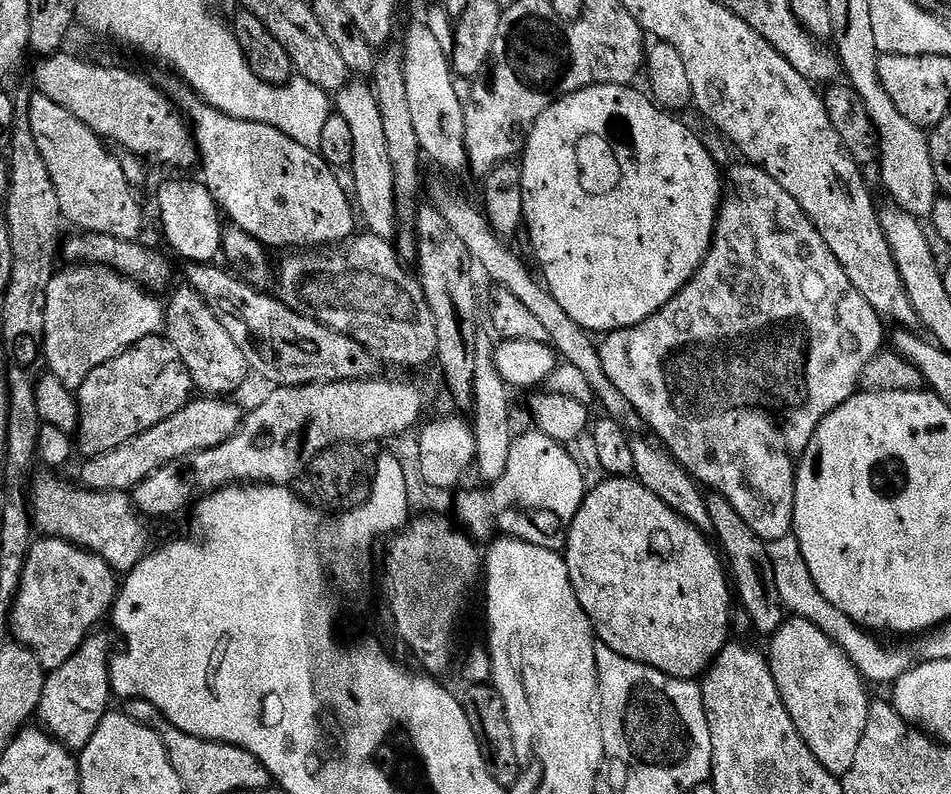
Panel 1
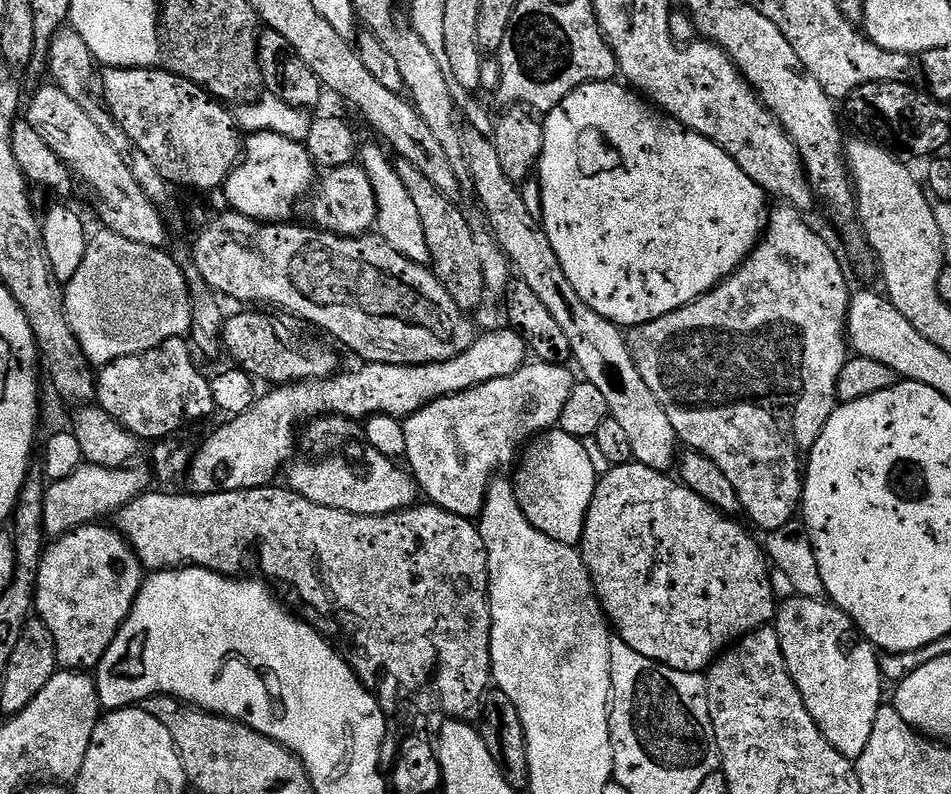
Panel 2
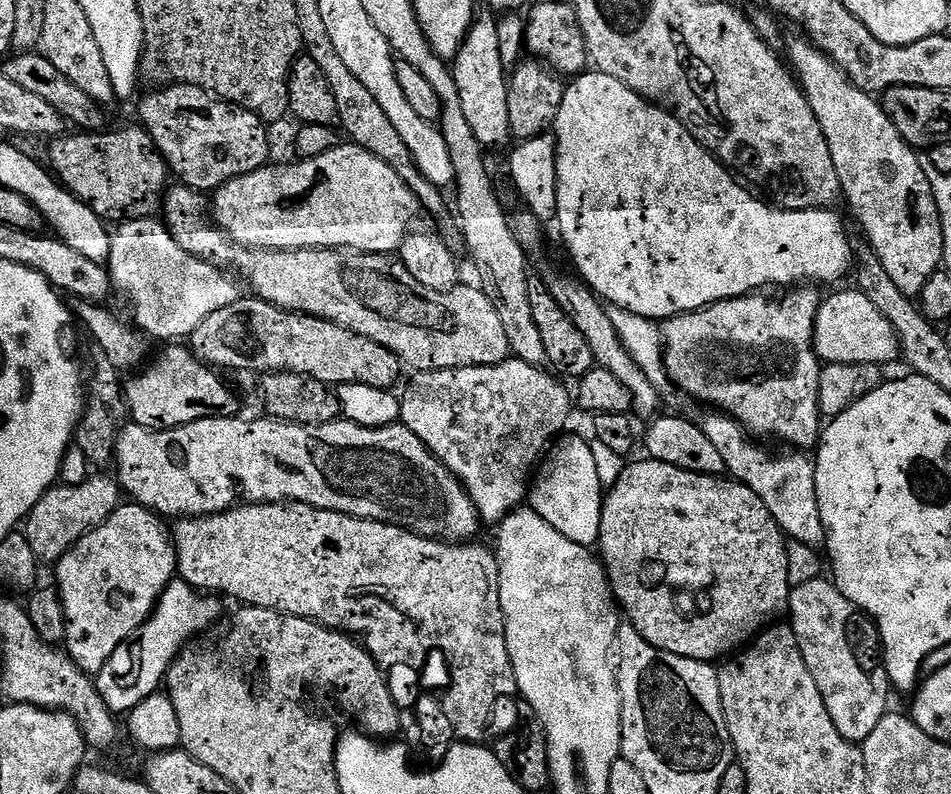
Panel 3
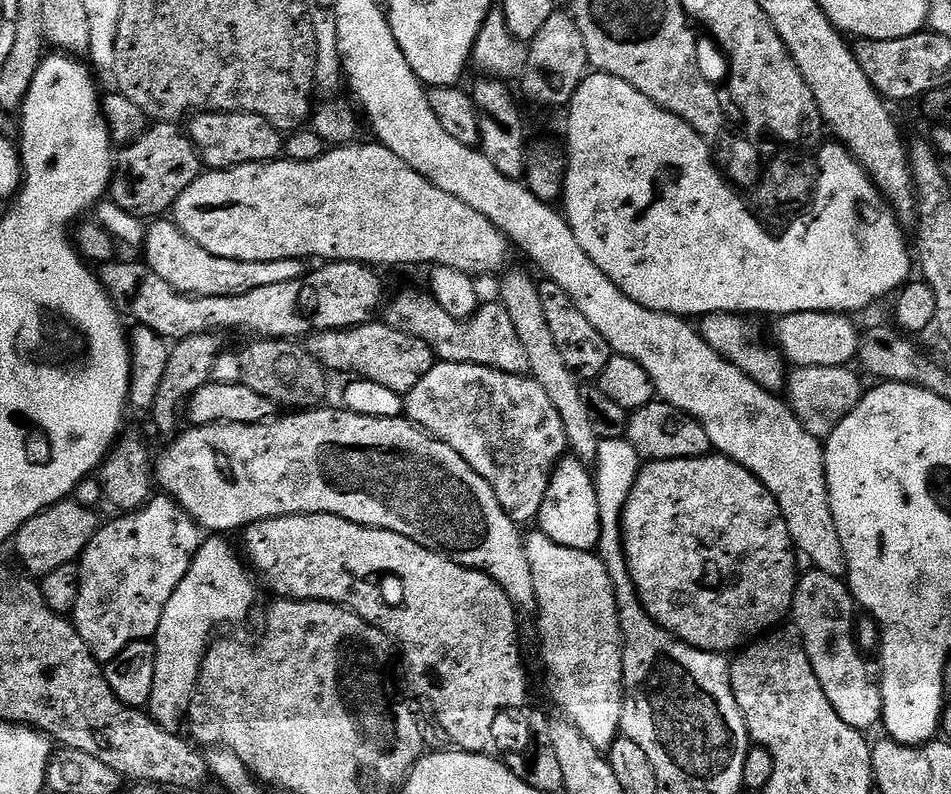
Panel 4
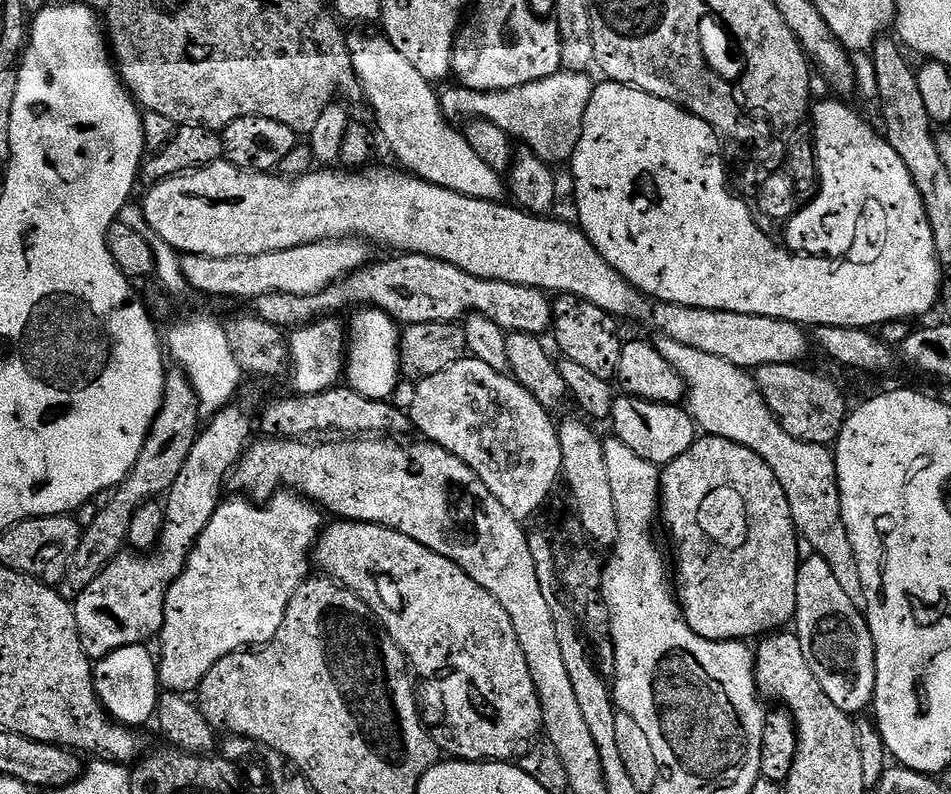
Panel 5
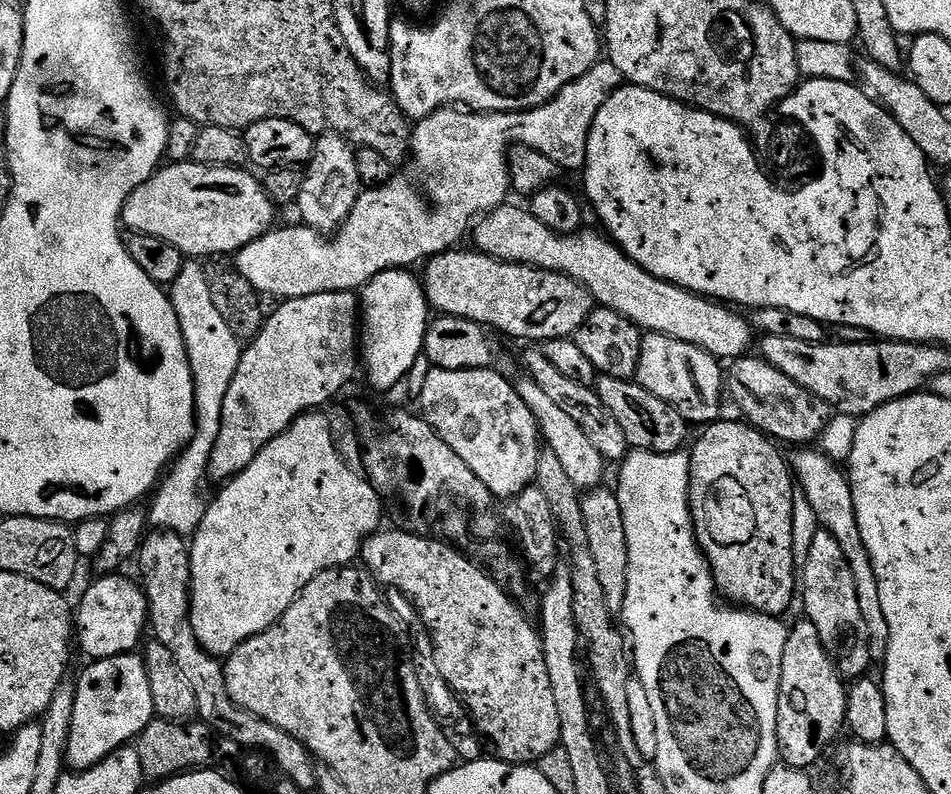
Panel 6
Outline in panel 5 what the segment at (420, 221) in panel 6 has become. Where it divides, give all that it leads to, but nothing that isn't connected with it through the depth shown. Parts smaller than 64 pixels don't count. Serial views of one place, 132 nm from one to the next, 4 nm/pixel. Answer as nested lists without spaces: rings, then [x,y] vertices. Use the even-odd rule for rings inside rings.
[[[561,70],[545,80],[497,92],[479,92],[473,88],[455,86],[439,93],[440,109],[452,122],[477,118],[494,122],[494,126],[506,130],[513,141],[542,154],[549,164],[559,166],[563,160],[564,163],[571,161],[576,153],[586,106],[594,87],[594,80],[590,77],[588,72]],[[359,238],[322,240],[319,244],[294,246],[290,250],[274,250],[270,254],[258,254],[257,256],[214,258],[202,254],[184,254],[180,257],[180,266],[186,282],[194,292],[196,290],[205,292],[208,296],[229,296],[232,300],[254,302],[262,294],[278,294],[279,292],[299,296],[318,294],[329,288],[331,284],[337,284],[345,276],[351,276],[357,268],[363,268],[365,264],[369,263],[368,248],[369,245]]]

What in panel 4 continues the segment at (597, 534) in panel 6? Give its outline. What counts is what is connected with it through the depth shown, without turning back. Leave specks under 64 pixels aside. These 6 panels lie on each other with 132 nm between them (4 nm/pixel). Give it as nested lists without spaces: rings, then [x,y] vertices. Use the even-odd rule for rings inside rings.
[[[516,268],[513,272],[507,272],[499,277],[501,280],[498,300],[504,305],[506,314],[510,314],[510,322],[514,322],[514,330],[518,330],[518,338],[526,349],[526,362],[531,379],[536,380],[542,390],[546,390],[554,410],[558,410],[558,418],[562,418],[562,426],[566,426],[568,452],[584,465],[591,465],[598,454],[601,439],[598,434],[594,434],[594,426],[586,415],[586,406],[582,402],[581,381],[577,380],[570,366],[566,366],[562,354],[558,354],[554,333],[551,332],[550,325],[546,322],[546,313],[542,310],[540,284],[532,281],[531,271],[528,273]]]

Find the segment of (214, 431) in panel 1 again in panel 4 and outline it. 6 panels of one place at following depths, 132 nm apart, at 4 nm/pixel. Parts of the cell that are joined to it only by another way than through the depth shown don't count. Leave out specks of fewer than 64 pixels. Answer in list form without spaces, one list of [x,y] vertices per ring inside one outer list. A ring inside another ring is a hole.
[[[73,498],[43,508],[37,516],[30,518],[30,522],[16,531],[14,545],[16,544],[16,556],[20,559],[19,567],[29,577],[43,578],[52,570],[79,561],[102,523],[101,517],[96,517],[96,514],[93,509],[79,505]]]

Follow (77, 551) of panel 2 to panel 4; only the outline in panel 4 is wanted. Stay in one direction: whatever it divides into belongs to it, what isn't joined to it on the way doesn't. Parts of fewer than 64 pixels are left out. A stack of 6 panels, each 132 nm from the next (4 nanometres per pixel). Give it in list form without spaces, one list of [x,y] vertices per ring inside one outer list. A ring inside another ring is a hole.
[[[153,495],[137,512],[126,512],[117,520],[101,523],[94,538],[86,546],[78,561],[80,581],[74,611],[74,623],[78,634],[86,642],[96,660],[113,660],[126,646],[148,642],[155,637],[158,622],[162,622],[162,610],[170,602],[170,594],[178,590],[178,582],[186,578],[192,560],[202,543],[202,529],[186,514],[182,506],[170,496]]]

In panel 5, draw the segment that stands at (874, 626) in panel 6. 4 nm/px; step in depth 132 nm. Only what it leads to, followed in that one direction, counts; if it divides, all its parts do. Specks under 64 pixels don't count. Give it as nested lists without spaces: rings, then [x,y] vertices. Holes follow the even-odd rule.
[[[667,338],[655,341],[656,349],[674,366],[676,373],[684,380],[686,404],[696,421],[699,431],[709,436],[726,438],[730,442],[738,442],[738,446],[746,446],[746,450],[754,450],[762,462],[774,470],[778,482],[782,482],[782,490],[786,490],[786,498],[790,502],[790,510],[794,518],[794,526],[805,545],[812,547],[815,555],[821,556],[834,570],[834,578],[842,585],[842,591],[850,597],[850,602],[862,610],[866,606],[866,590],[862,590],[862,577],[858,574],[858,562],[854,559],[854,546],[850,546],[850,534],[846,534],[846,526],[842,522],[842,506],[840,505],[840,487],[836,481],[836,457],[831,447],[822,444],[802,442],[790,434],[786,434],[780,425],[780,419],[772,413],[772,408],[764,401],[764,395],[758,390],[755,375],[751,371],[736,368],[734,362],[726,362],[726,358],[717,358],[714,354],[702,354],[702,350],[694,350],[694,346],[684,346]]]

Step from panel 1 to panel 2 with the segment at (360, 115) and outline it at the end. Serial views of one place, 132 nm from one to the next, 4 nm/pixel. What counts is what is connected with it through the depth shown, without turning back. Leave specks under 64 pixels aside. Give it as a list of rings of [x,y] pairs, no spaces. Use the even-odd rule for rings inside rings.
[[[379,143],[376,144],[368,144],[365,148],[363,145],[358,152],[359,167],[363,168],[369,179],[376,199],[375,231],[386,243],[394,246],[394,250],[398,250],[402,258],[410,258],[410,262],[415,264],[427,265],[430,261],[430,248],[426,246],[426,234],[422,231],[422,217],[414,207],[410,190],[406,190],[402,178],[398,178],[393,157]]]

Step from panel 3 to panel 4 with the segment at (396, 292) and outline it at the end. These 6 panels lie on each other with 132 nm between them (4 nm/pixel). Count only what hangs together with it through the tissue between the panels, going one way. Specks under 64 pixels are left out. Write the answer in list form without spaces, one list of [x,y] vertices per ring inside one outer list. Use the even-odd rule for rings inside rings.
[[[427,291],[400,292],[391,300],[392,297],[383,305],[383,323],[389,324],[394,330],[402,330],[402,334],[410,334],[426,342],[431,346],[433,357],[437,361],[446,364],[477,364],[511,376],[523,376],[528,372],[526,349],[503,304],[485,303],[465,322],[450,318],[450,314],[446,314],[446,310],[442,310],[442,306],[438,306],[436,299]]]

